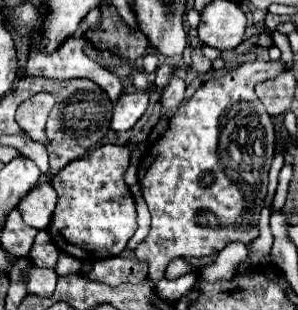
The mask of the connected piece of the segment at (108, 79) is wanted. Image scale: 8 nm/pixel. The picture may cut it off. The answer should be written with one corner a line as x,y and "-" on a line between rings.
71,37
71,39
67,39
67,41
61,45
59,51
51,53
51,55
45,55
45,53
33,49
31,55
29,55
29,61
27,61
27,73
29,73
29,77
47,77
47,79
53,79
53,81
77,79
77,77
83,79
83,77
85,77
85,79
91,79
91,81
99,83
99,85
107,91
107,95
111,97
111,101
119,99
121,93
125,91
125,85
121,83
121,79
119,79
117,75
109,73
109,71
103,69
97,61
93,61
91,57
85,55
85,51
83,51
85,43
87,43
85,37

